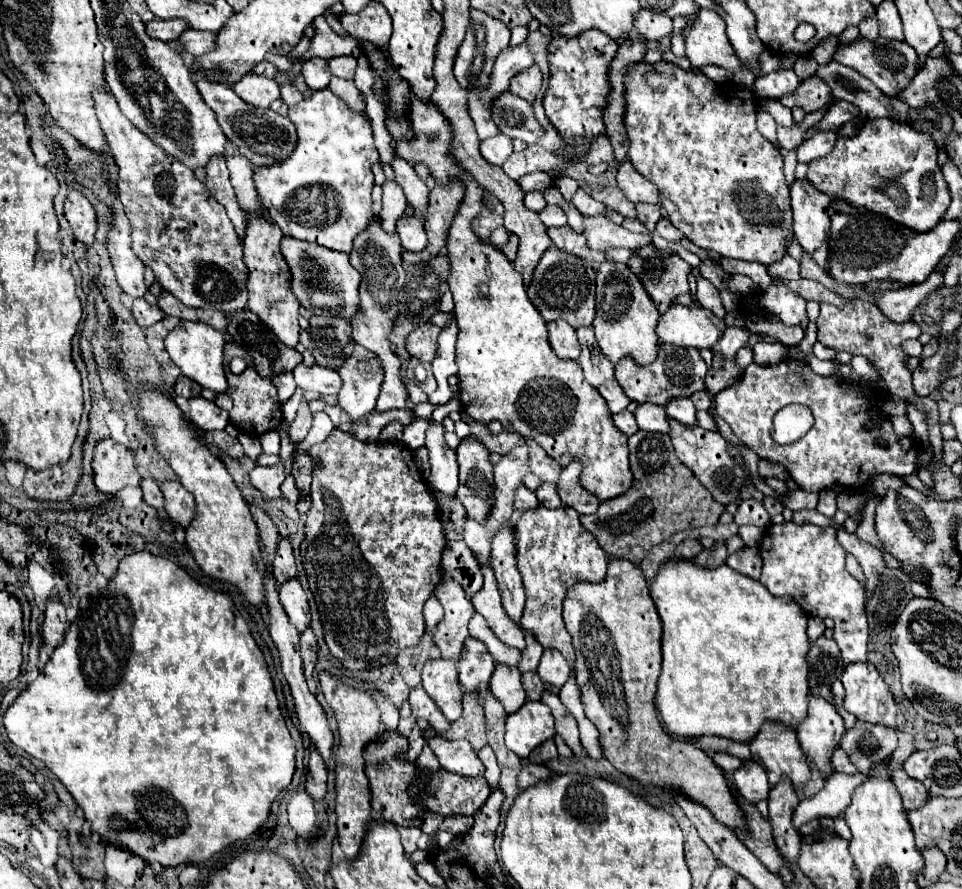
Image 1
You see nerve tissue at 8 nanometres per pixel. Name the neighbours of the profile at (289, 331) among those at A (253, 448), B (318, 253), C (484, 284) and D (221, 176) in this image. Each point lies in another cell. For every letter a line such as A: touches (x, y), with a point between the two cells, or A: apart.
A: apart
B: touches (289, 272)
C: apart
D: touches (245, 228)

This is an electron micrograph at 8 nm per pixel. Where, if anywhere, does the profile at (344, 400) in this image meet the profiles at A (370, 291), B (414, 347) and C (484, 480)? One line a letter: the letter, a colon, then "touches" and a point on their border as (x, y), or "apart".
A: touches (381, 367)
B: apart
C: apart

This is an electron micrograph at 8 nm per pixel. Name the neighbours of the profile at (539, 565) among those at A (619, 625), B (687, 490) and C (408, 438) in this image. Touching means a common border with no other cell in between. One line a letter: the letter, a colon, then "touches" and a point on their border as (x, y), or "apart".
A: touches (562, 608)
B: touches (593, 535)
C: apart

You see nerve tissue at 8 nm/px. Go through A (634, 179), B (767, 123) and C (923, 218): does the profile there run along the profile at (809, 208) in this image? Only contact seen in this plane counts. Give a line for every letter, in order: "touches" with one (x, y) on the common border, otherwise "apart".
A: apart
B: apart
C: touches (817, 188)

